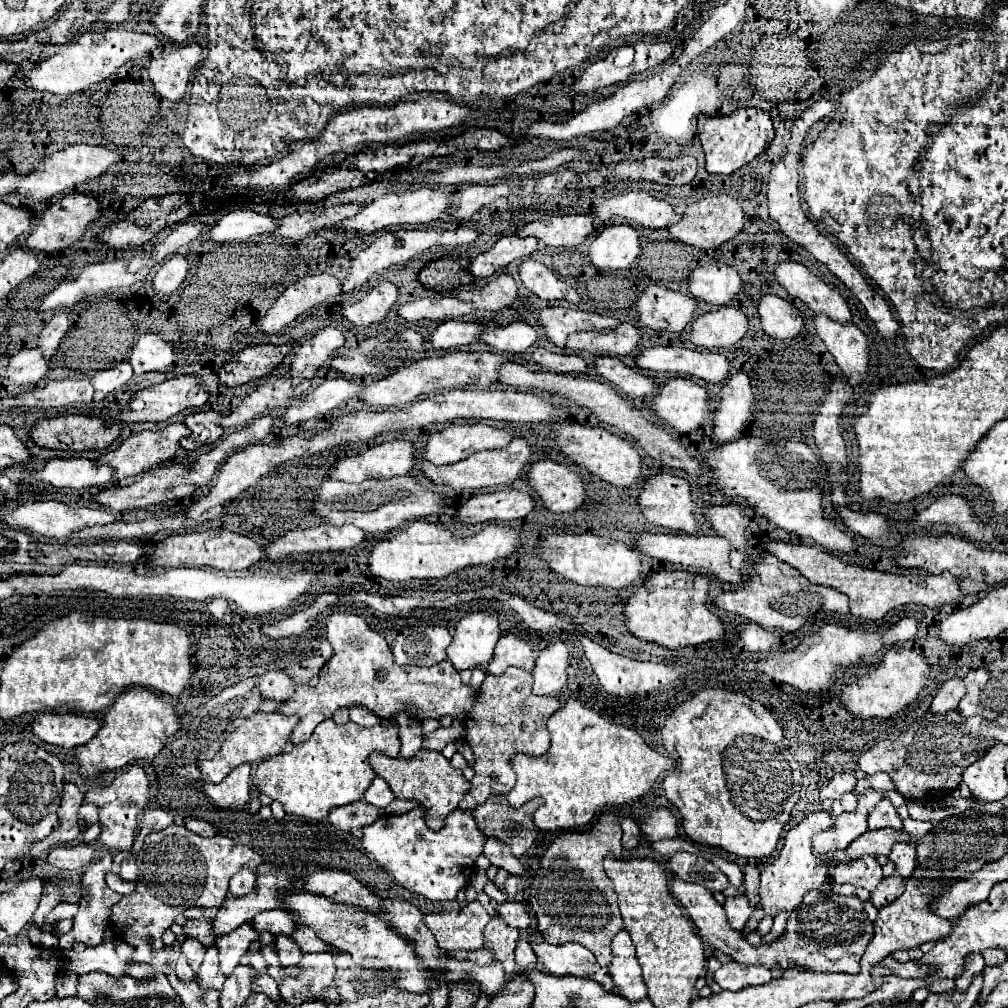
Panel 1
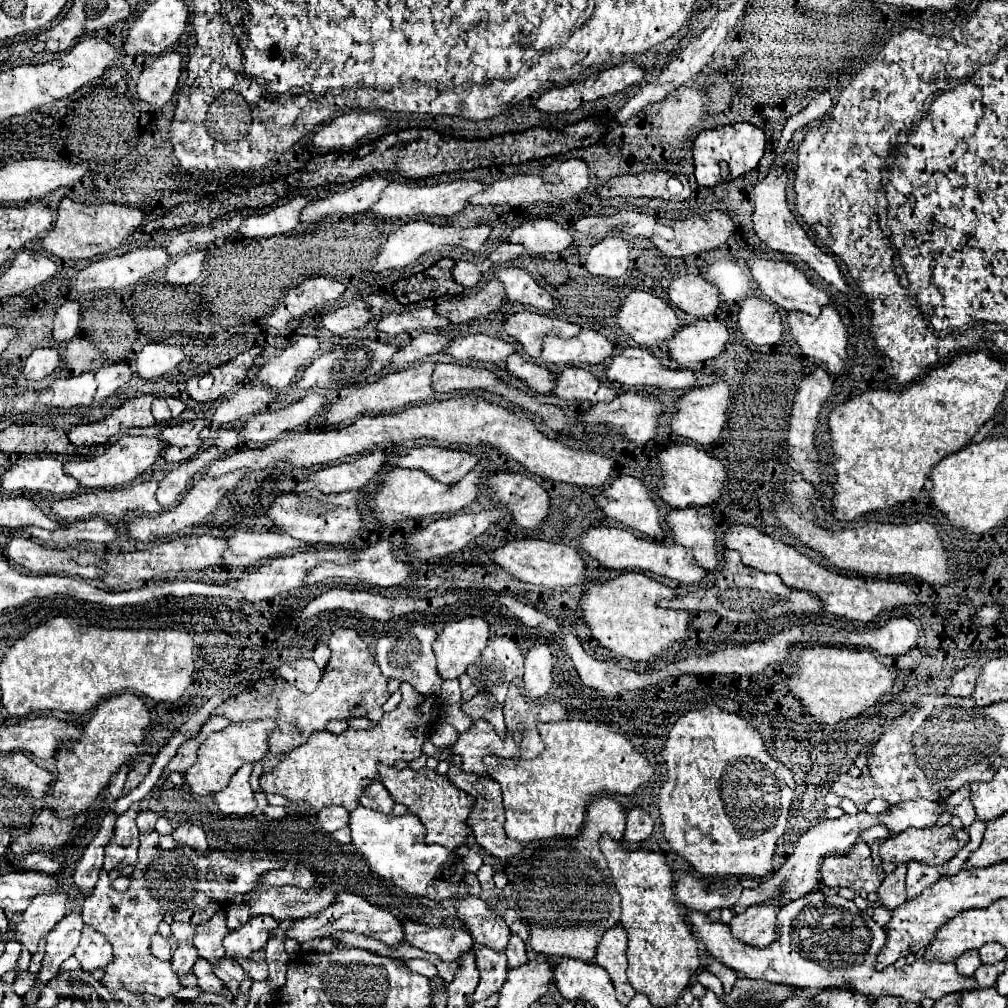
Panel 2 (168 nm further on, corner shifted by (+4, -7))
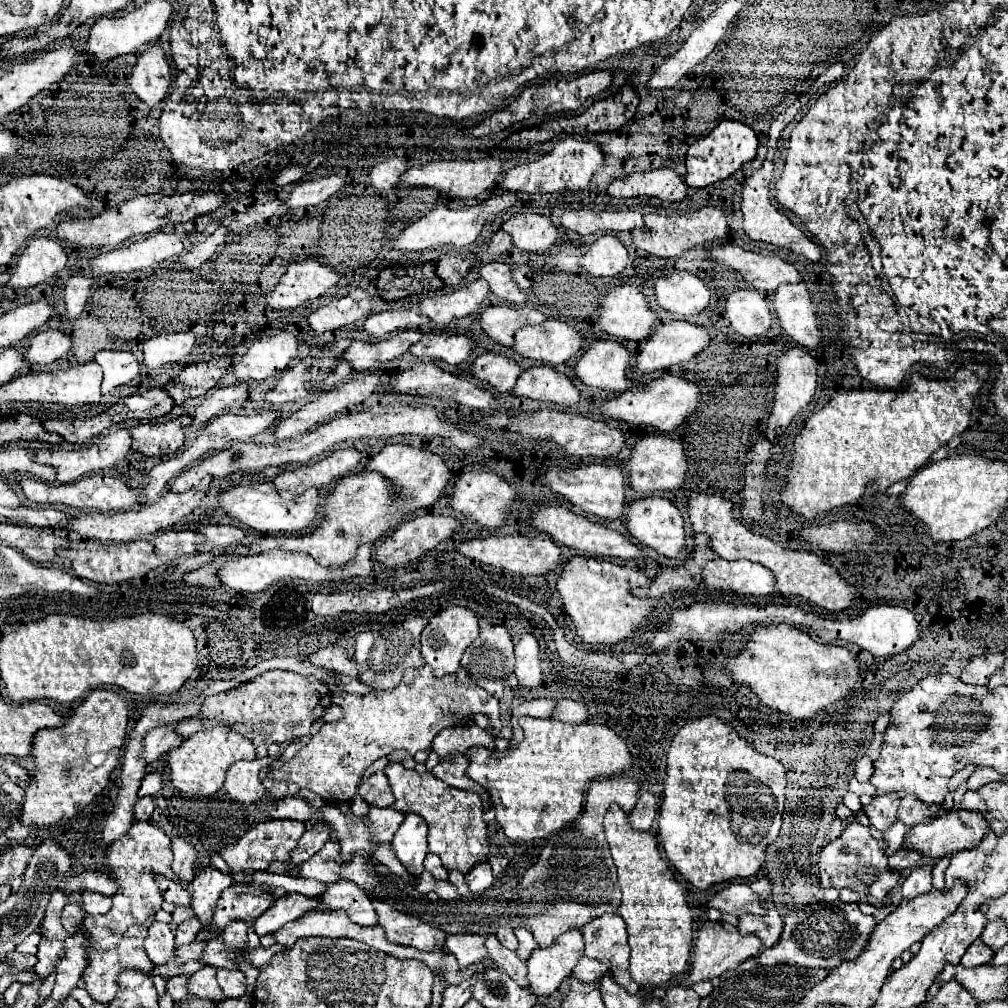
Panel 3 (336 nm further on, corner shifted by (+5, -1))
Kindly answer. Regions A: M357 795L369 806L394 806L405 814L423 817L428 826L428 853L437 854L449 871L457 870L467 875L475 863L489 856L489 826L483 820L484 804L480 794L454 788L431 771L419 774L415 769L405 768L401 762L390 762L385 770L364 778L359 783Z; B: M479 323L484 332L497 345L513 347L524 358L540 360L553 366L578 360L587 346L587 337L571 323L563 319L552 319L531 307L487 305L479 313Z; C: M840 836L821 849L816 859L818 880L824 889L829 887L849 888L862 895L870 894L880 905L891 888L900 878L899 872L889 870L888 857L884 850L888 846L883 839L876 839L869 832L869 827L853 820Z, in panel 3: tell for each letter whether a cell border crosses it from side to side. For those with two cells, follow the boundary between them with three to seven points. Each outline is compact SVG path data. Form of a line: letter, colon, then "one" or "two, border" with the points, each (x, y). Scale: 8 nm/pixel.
A: two, border (382, 771), (388, 780), (392, 792), (392, 805)
B: two, border (550, 318), (541, 323), (523, 325), (514, 334), (513, 346)
C: one

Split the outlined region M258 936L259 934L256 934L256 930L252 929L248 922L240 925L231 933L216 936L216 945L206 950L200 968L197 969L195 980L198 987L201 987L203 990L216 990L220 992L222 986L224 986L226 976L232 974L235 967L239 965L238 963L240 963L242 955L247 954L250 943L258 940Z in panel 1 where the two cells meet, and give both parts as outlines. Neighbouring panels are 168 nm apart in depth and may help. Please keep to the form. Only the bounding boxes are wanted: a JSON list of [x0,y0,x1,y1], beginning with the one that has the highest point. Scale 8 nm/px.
[[216,923,259,976],[196,946,226,991]]

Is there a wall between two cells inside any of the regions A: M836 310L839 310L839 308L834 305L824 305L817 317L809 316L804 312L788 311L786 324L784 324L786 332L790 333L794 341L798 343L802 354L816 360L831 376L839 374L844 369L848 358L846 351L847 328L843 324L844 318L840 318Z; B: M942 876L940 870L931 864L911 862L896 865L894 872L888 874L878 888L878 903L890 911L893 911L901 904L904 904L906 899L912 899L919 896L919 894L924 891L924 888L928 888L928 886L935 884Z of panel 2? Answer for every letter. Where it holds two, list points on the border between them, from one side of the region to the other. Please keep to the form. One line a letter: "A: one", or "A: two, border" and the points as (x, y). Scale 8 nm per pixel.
A: one
B: two, border (907, 863), (904, 879), (905, 896), (907, 898)

